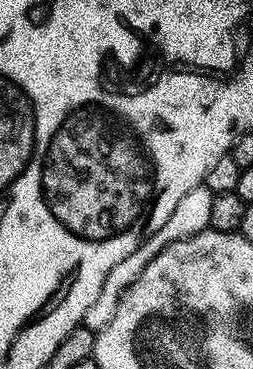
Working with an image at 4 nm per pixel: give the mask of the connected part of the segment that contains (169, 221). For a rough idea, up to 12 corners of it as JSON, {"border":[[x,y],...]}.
{"border":[[212,189],[189,190],[158,230],[117,262],[82,327],[113,322],[127,288],[158,252],[208,231]]}

